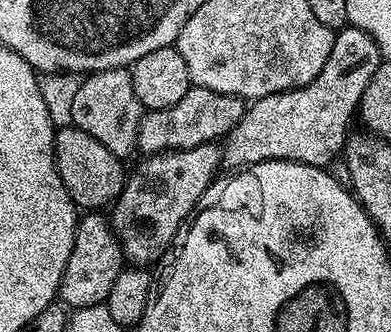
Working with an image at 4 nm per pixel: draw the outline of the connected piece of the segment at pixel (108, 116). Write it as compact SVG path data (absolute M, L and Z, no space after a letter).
M123 67L88 73L76 92L71 118L72 127L91 134L95 142L103 142L103 146L107 146L111 154L126 158L125 156L138 151L137 131L141 125L142 115L143 109L139 98L135 98L132 71L128 67Z

